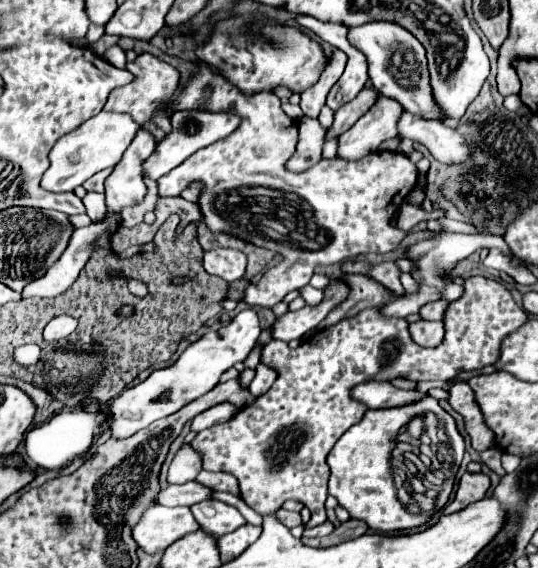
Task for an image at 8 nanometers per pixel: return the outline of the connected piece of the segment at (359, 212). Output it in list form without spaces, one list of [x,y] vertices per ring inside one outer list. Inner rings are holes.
[[[198,64],[198,74],[190,78],[184,92],[178,96],[173,104],[174,112],[182,110],[234,110],[242,116],[242,128],[228,136],[226,140],[214,142],[210,148],[196,152],[188,160],[184,160],[178,168],[174,168],[168,176],[158,180],[160,198],[166,196],[180,196],[180,192],[192,182],[204,182],[204,192],[198,200],[204,222],[212,232],[228,232],[246,242],[264,246],[274,250],[282,256],[282,262],[268,268],[257,284],[251,284],[244,290],[242,302],[248,306],[262,306],[272,308],[278,304],[288,292],[300,290],[308,284],[318,264],[340,264],[344,260],[354,260],[360,254],[368,252],[392,252],[400,246],[406,232],[392,226],[392,218],[398,214],[404,198],[410,190],[416,187],[418,169],[402,152],[372,152],[360,160],[320,160],[310,170],[304,172],[288,172],[286,162],[296,150],[298,142],[298,124],[296,120],[288,118],[280,108],[280,98],[272,92],[256,92],[254,96],[242,94],[234,84],[226,78],[212,74],[206,64]],[[210,88],[210,98],[204,98],[204,90]]]

